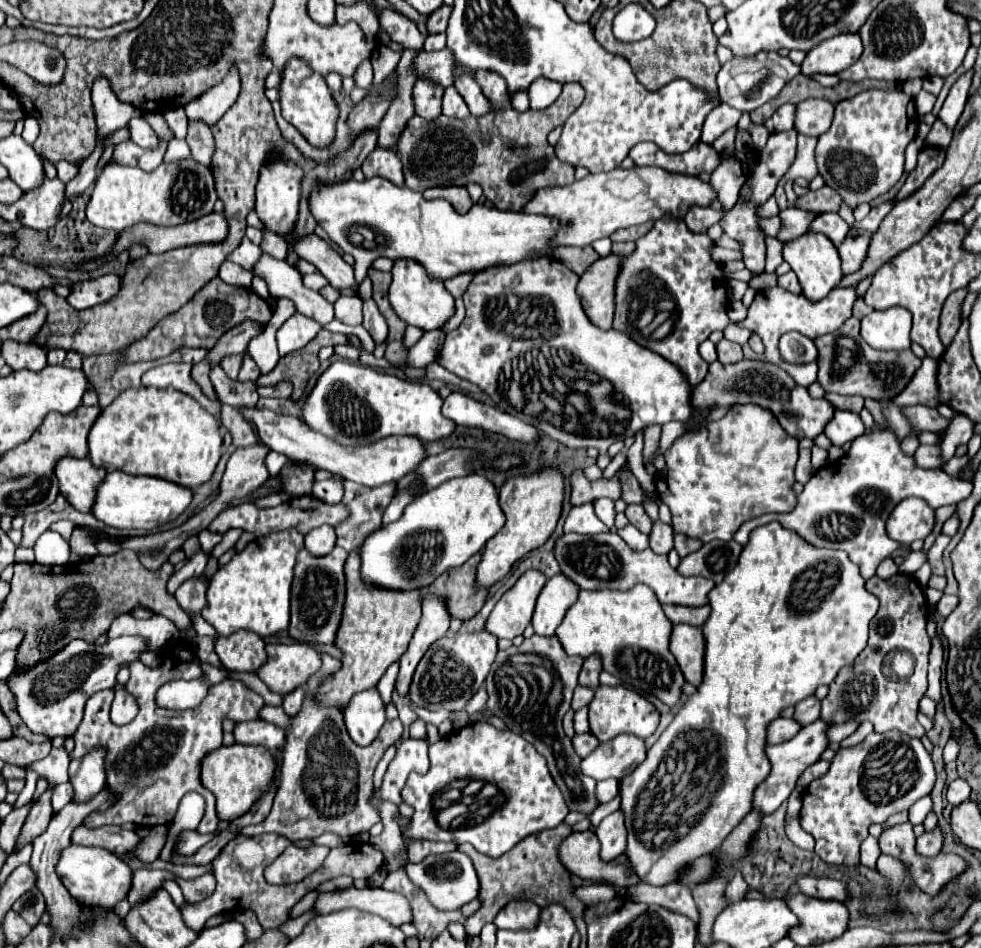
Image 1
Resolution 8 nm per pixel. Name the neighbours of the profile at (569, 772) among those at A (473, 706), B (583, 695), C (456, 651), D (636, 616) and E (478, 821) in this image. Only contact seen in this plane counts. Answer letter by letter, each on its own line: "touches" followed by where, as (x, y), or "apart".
A: touches (487, 695)
B: touches (572, 695)
C: touches (490, 668)
D: touches (565, 650)
E: touches (546, 762)

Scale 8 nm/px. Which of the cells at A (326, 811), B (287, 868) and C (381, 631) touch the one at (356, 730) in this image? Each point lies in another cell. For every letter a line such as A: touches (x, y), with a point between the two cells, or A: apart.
A: touches (352, 739)
B: apart
C: touches (356, 693)

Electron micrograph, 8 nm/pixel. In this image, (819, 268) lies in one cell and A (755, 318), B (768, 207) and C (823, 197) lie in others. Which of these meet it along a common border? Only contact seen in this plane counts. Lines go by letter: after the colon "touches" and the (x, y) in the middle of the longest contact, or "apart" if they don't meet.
A: touches (817, 300)
B: apart
C: apart

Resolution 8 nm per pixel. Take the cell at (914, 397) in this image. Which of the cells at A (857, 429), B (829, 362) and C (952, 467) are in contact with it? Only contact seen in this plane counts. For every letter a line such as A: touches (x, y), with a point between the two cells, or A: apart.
A: apart
B: touches (909, 382)
C: apart

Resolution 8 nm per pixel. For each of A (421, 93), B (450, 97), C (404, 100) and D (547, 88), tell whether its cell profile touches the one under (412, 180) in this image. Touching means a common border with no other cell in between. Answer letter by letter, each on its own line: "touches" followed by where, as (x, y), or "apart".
A: touches (425, 120)
B: touches (454, 117)
C: touches (402, 132)
D: touches (550, 105)

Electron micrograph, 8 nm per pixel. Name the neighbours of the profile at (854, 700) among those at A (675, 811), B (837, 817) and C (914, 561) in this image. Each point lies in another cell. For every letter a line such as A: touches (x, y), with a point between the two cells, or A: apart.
A: touches (869, 629)
B: touches (900, 732)
C: touches (906, 573)

